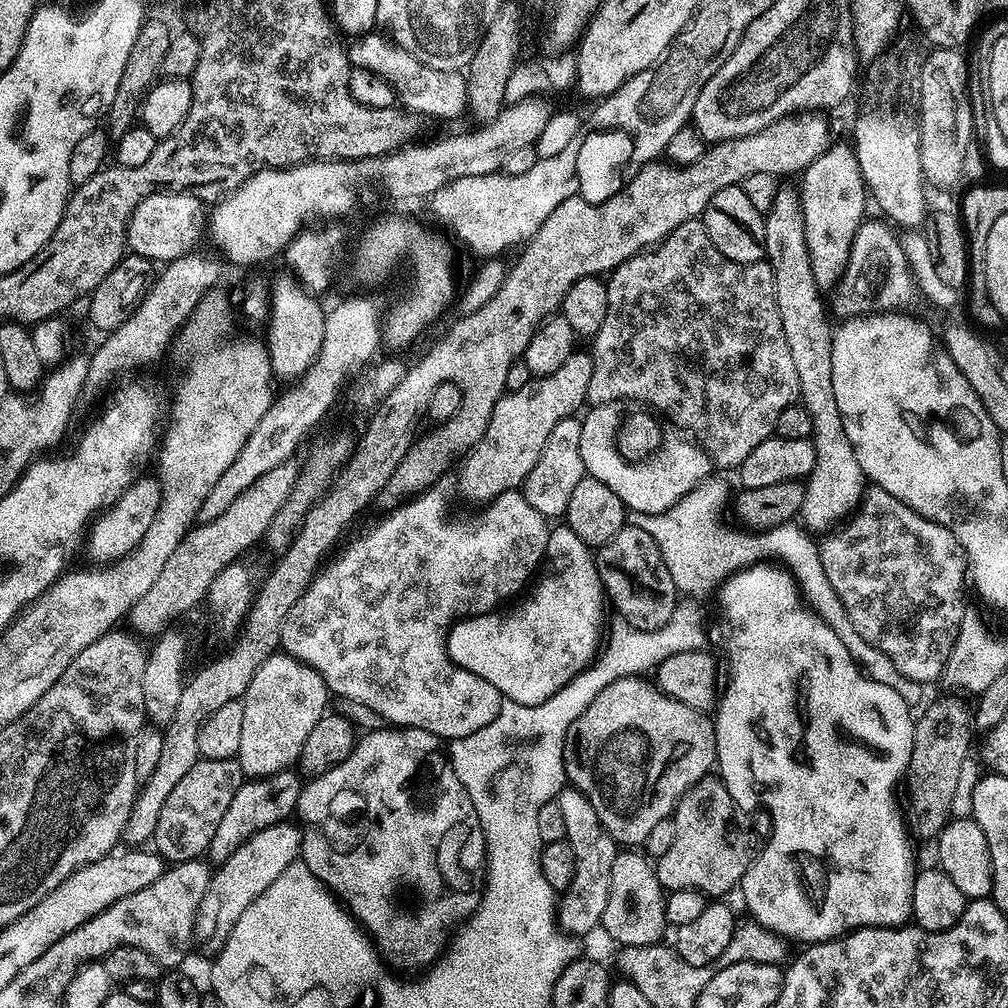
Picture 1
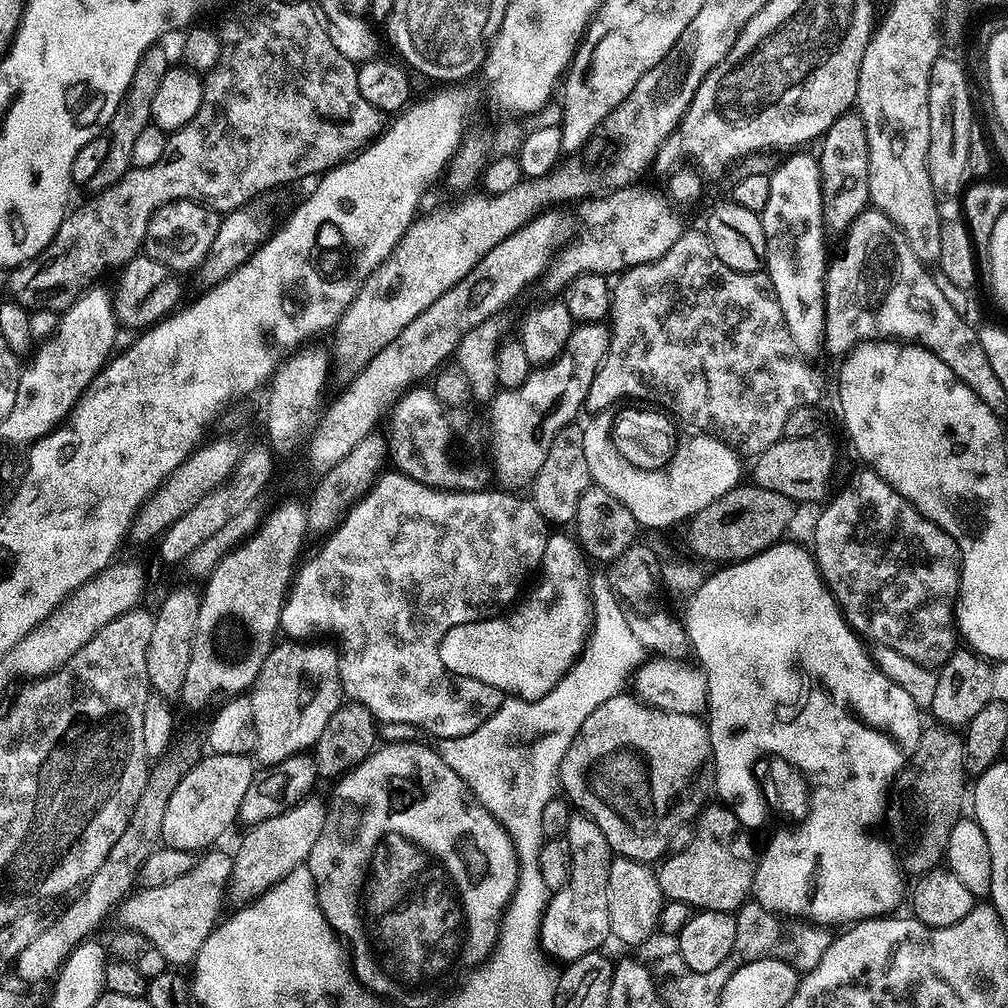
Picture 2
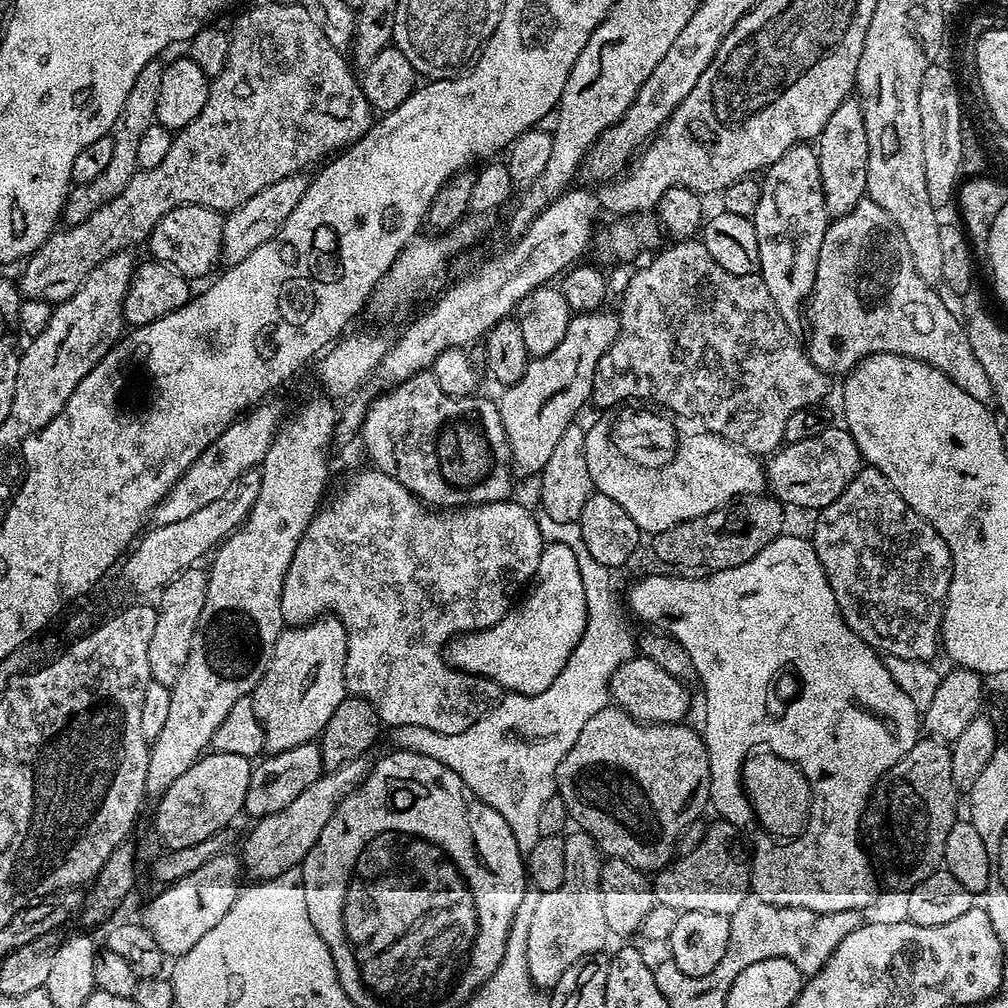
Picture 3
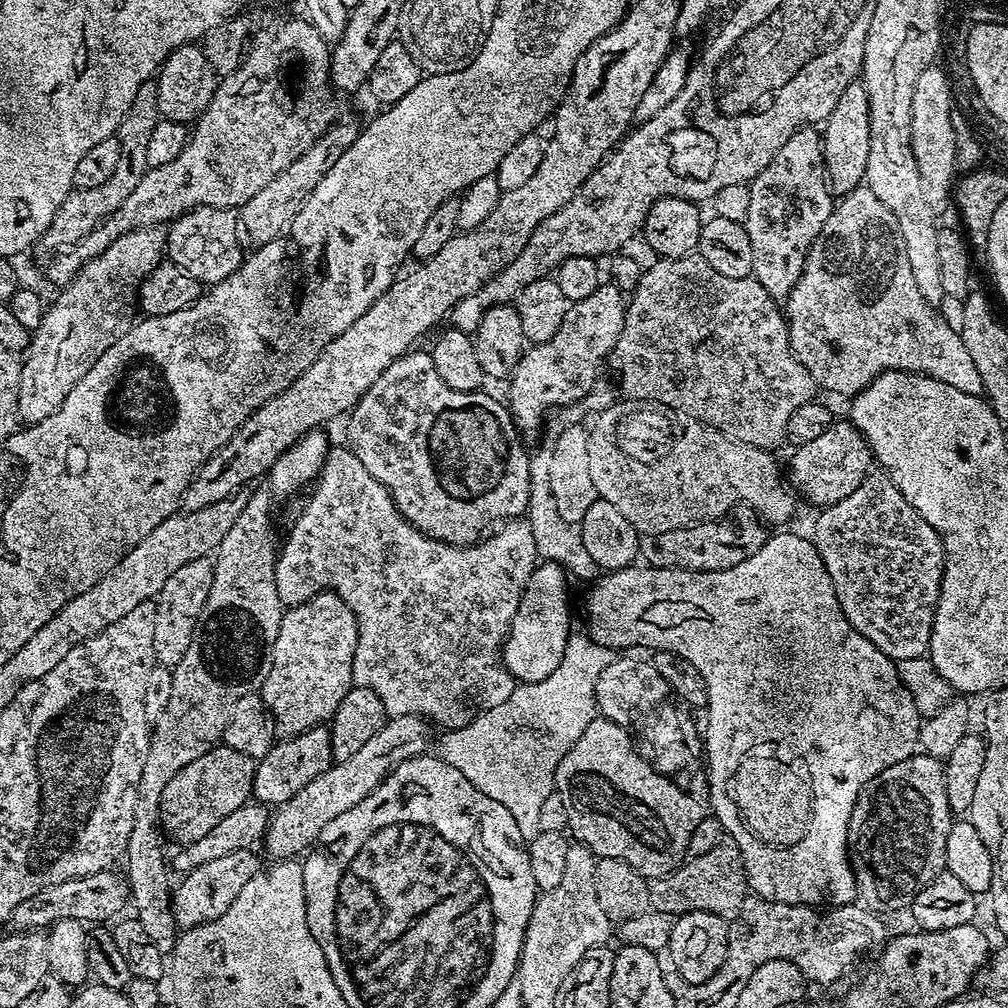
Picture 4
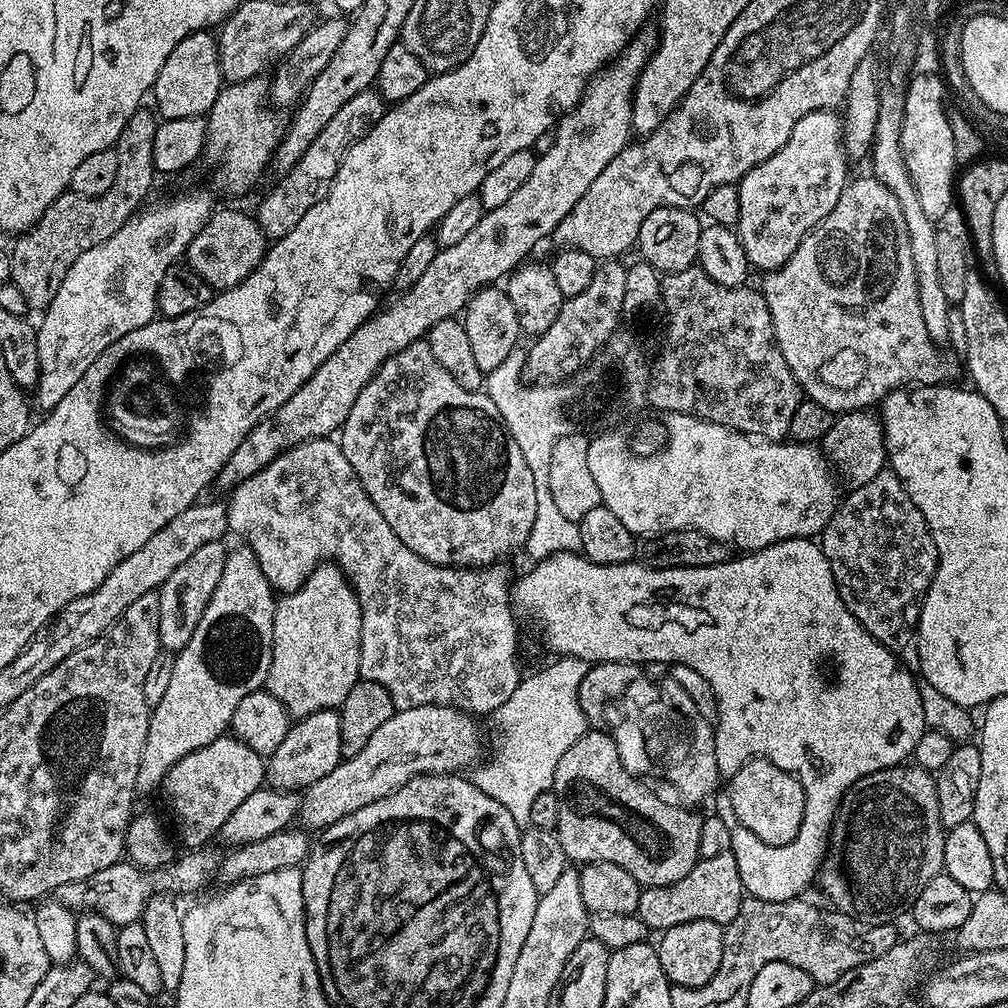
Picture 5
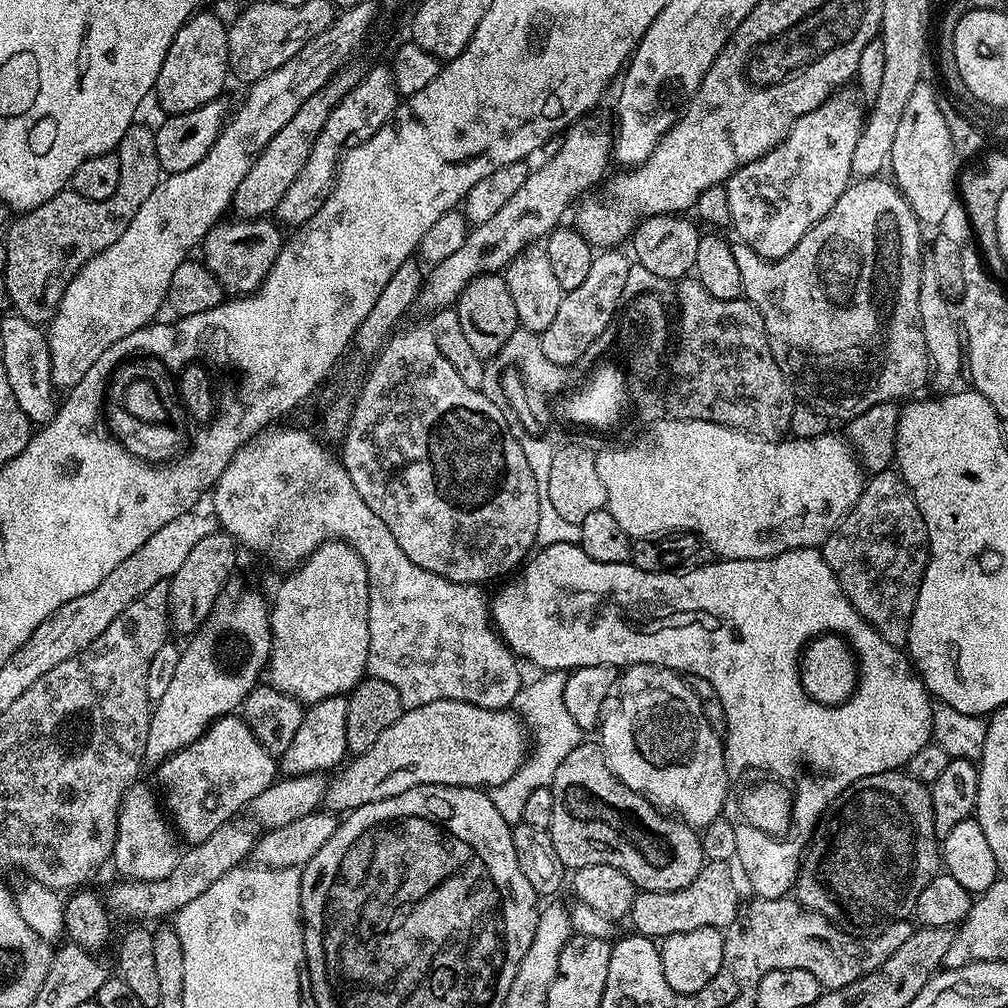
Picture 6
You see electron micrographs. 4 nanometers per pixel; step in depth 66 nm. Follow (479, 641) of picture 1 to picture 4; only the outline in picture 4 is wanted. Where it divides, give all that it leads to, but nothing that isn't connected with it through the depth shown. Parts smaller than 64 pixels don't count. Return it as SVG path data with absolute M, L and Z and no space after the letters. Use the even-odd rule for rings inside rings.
M549 559L537 563L530 574L530 582L518 602L518 610L508 628L508 635L504 637L502 649L504 669L519 683L542 682L542 678L548 678L558 662L562 662L573 631L572 612L568 609L567 579L565 568Z

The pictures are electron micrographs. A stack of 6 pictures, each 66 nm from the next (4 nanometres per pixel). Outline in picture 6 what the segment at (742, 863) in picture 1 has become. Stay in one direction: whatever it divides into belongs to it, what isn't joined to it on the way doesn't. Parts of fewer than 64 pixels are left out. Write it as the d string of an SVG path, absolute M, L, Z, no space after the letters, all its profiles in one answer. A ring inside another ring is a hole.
M705 863L704 869L682 890L673 892L637 891L630 921L637 933L649 938L663 938L670 934L686 934L686 930L730 926L742 907L742 899L736 893L736 880L727 863Z

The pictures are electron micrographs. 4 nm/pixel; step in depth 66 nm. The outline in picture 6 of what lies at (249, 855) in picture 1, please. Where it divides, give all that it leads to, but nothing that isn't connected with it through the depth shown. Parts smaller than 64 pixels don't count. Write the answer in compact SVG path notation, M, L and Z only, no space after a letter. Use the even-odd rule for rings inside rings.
M453 700L426 702L426 706L421 708L405 710L394 726L378 734L370 750L349 759L339 769L340 777L336 781L333 779L324 791L323 807L333 814L347 814L370 802L394 798L394 794L406 794L406 790L414 790L414 786L423 784L491 790L505 784L524 765L529 748L530 736L526 725L515 711L483 708Z

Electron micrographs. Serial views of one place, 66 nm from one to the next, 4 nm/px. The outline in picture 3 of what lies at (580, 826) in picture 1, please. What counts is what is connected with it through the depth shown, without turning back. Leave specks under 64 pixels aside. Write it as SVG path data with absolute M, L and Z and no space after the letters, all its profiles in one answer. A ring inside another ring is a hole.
M581 828L575 831L564 836L566 878L562 878L558 890L545 892L537 899L534 919L530 922L526 958L532 981L541 990L555 988L558 978L562 978L571 964L578 962L578 958L601 951L605 947L603 944L610 940L600 885L605 857L593 836Z

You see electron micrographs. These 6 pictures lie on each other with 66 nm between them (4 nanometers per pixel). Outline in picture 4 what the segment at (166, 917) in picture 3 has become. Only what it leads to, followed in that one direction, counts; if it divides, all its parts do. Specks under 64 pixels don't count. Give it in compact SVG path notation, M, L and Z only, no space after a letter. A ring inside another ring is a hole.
M247 848L246 850L234 850L234 854L226 854L226 858L214 858L214 862L205 862L194 871L187 873L180 885L174 888L172 897L172 911L176 913L176 922L181 929L197 928L199 924L207 924L216 920L242 894L242 886L250 882L262 871L259 851Z

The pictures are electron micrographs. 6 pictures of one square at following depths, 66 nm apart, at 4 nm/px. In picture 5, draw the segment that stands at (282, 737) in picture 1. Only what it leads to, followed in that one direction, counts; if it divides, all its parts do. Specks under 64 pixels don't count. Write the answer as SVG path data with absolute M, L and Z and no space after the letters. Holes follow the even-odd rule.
M329 562L320 564L298 586L298 590L283 593L274 610L274 642L266 690L282 702L289 717L309 716L318 710L339 709L346 694L354 690L360 674L360 643L362 642L362 610L348 577L341 568Z

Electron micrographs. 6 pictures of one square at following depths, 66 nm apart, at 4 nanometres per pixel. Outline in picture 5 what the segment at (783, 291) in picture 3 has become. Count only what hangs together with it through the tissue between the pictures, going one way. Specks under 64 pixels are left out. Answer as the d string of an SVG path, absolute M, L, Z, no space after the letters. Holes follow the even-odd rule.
M836 110L811 112L794 126L786 146L778 150L766 162L754 166L738 181L740 190L740 222L738 235L748 254L749 265L753 269L775 270L798 250L801 240L818 227L834 210L845 184L850 179L850 161L844 152L844 122Z

